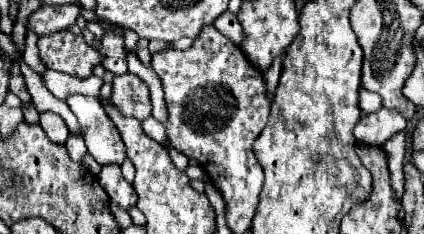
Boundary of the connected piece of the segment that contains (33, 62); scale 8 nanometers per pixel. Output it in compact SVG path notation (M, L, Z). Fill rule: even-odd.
M28 32L26 34L26 50L24 50L24 62L38 74L38 76L44 76L44 72L46 72L46 68L44 68L44 64L40 62L40 58L38 58L38 46L36 46L36 40L38 40L38 36L34 34L34 32Z

